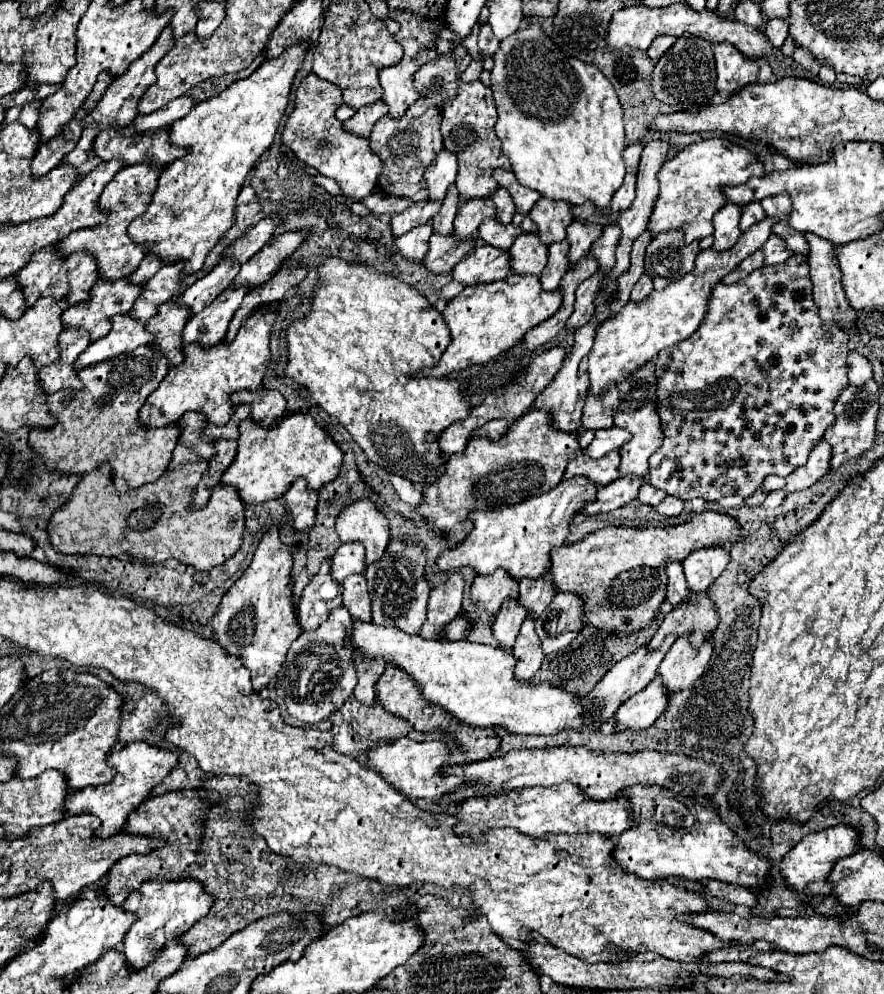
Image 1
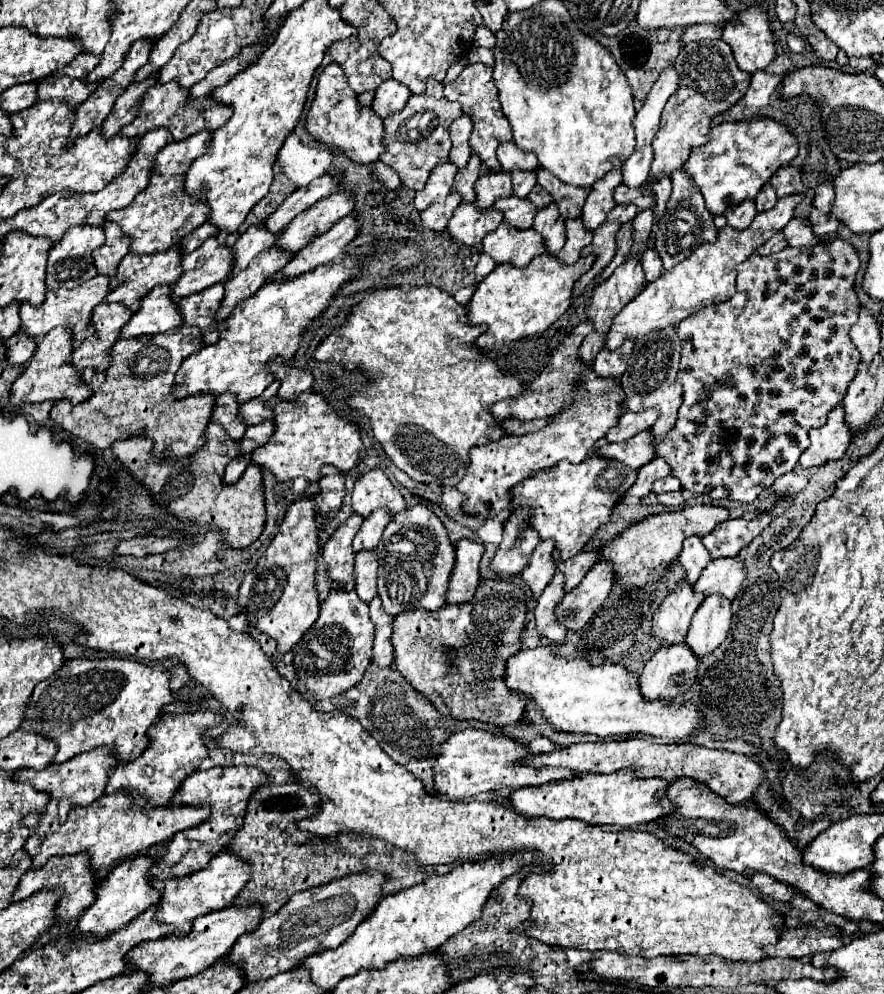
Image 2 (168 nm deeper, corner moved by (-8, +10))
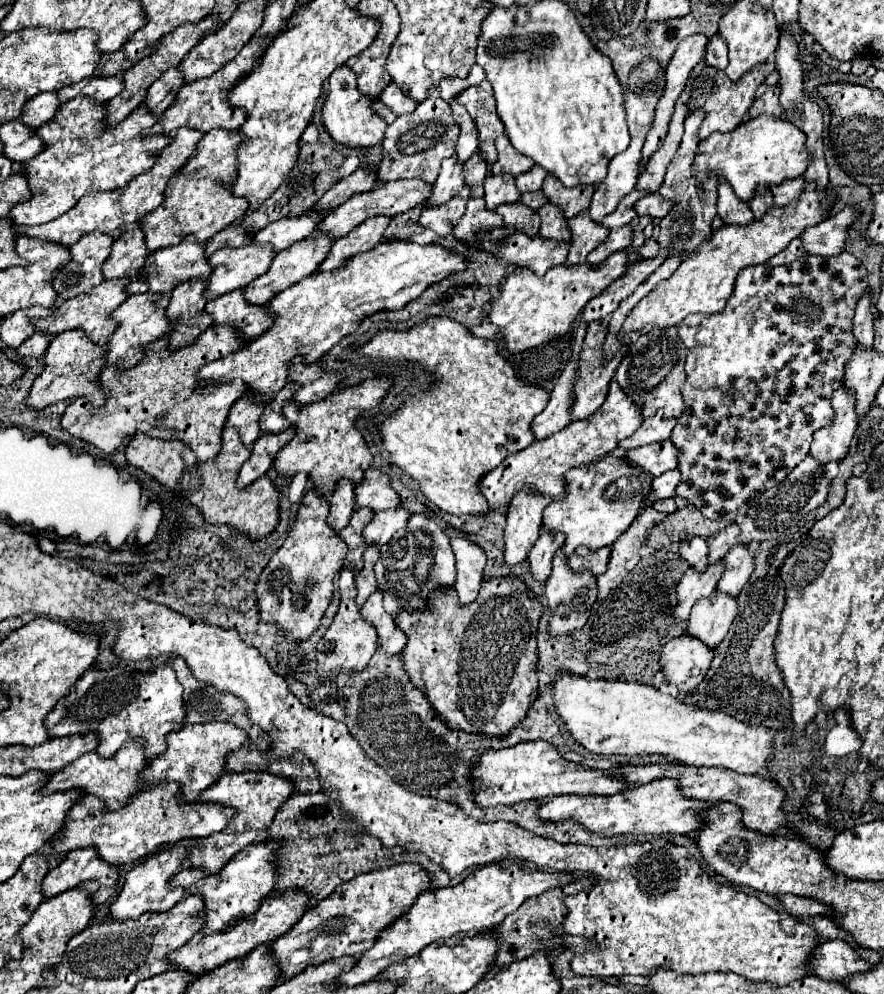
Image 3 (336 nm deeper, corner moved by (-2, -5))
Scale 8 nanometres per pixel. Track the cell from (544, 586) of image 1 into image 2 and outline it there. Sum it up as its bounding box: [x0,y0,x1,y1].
[556,549,600,589]

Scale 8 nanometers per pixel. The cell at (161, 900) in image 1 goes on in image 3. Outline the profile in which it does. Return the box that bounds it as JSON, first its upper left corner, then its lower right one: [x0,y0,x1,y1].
[188,842,278,934]

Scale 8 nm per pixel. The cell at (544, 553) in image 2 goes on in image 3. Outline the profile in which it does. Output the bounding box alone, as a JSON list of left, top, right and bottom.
[528,530,562,582]

